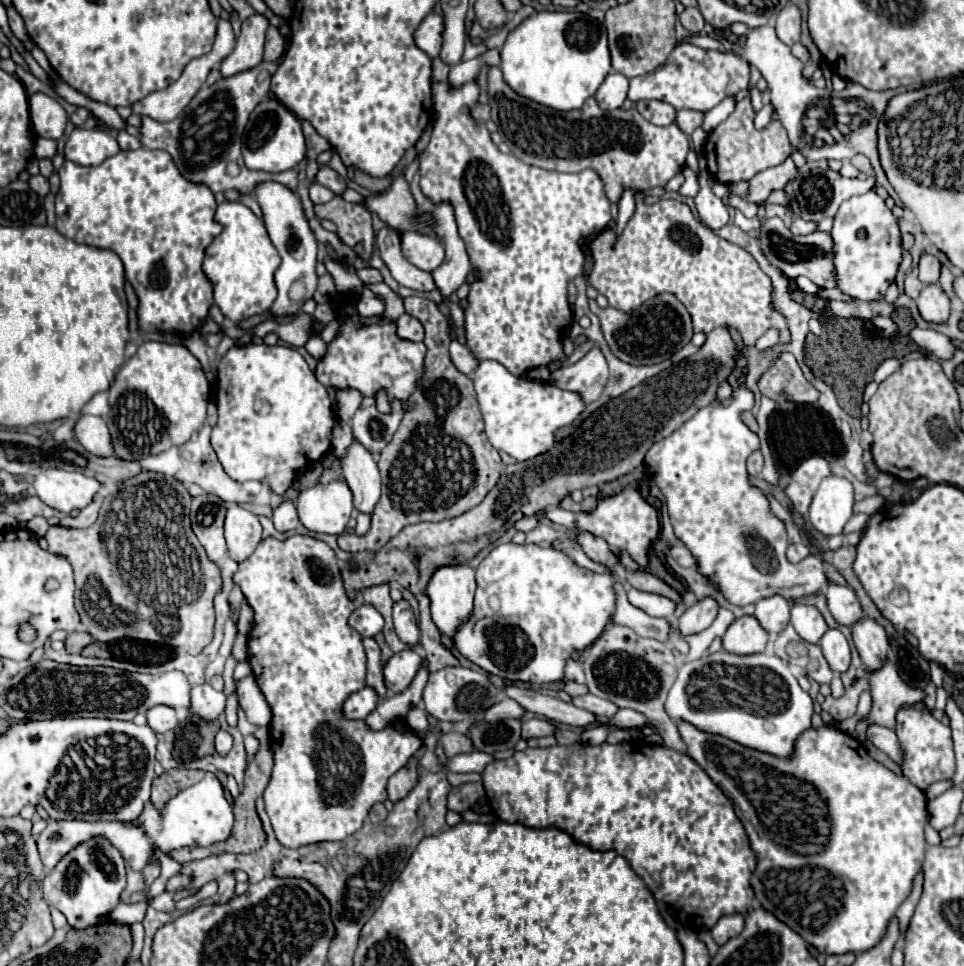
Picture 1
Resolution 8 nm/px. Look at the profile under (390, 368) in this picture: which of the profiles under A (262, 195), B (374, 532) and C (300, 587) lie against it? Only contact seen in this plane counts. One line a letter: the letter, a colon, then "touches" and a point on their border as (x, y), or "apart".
A: apart
B: touches (419, 377)
C: apart

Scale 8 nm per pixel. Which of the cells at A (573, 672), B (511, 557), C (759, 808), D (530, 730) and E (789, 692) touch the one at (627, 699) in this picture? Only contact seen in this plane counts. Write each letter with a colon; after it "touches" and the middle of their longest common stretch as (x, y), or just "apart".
A: touches (583, 670)
B: touches (598, 636)
C: touches (682, 738)
D: apart
E: touches (667, 698)

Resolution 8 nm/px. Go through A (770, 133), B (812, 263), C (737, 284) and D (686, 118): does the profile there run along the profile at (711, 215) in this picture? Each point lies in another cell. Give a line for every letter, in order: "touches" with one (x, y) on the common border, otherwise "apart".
A: touches (710, 174)
B: apart
C: touches (706, 225)
D: apart

